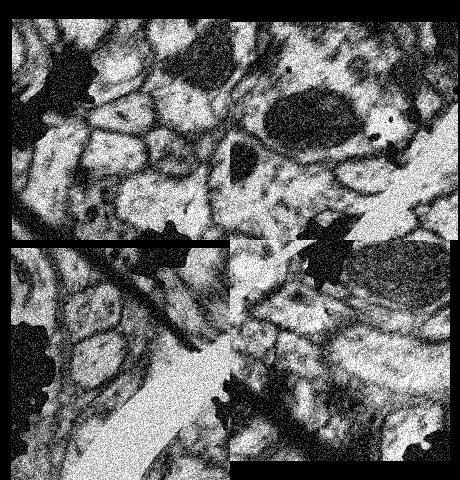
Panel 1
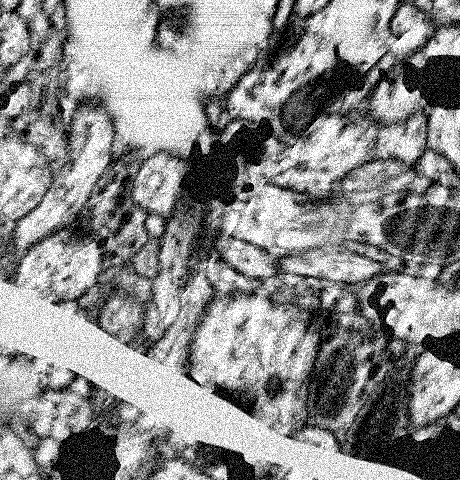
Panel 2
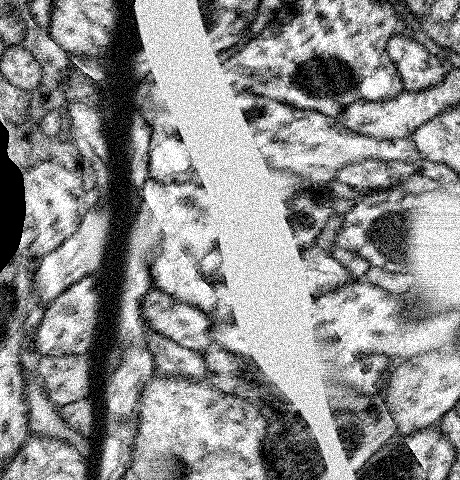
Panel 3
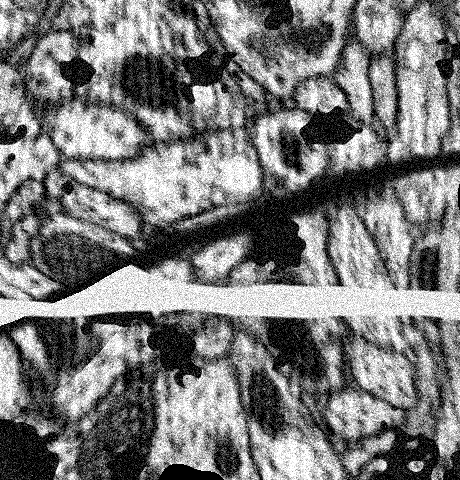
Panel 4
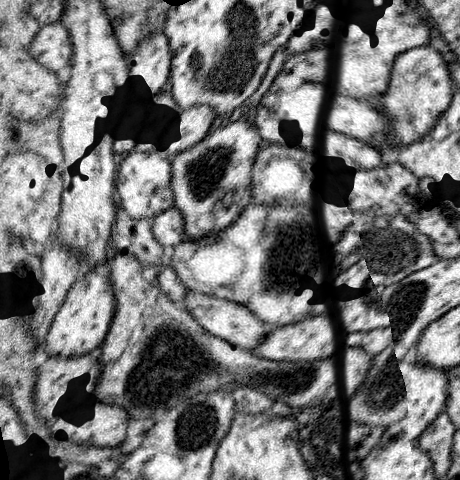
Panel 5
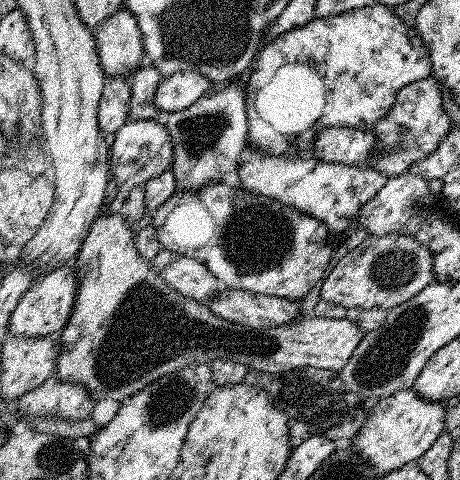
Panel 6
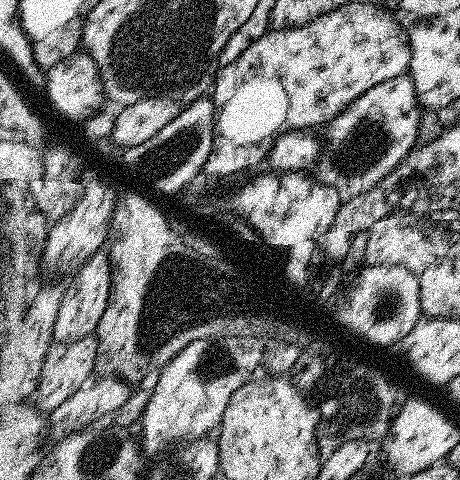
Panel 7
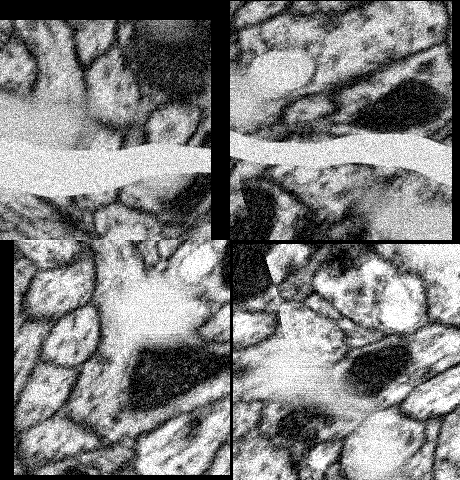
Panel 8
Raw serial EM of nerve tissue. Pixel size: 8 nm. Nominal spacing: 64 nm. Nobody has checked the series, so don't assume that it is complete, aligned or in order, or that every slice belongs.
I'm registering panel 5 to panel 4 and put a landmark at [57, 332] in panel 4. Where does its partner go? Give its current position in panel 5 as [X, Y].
[404, 307]

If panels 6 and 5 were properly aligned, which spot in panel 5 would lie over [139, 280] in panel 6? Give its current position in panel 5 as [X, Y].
[163, 313]

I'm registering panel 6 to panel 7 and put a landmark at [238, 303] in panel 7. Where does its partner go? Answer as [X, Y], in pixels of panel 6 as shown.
[190, 339]

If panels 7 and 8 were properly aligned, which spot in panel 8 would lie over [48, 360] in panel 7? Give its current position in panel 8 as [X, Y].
[37, 370]

